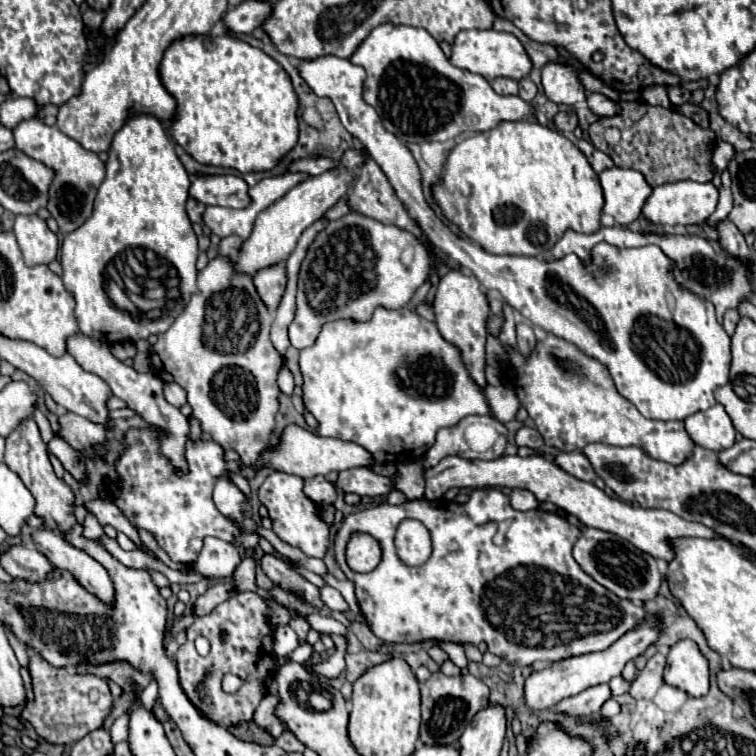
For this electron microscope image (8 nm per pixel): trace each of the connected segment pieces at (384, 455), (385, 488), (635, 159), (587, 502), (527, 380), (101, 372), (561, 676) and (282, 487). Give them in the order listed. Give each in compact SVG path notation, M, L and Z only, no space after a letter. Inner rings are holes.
M376 308L372 320L368 322L338 320L324 324L316 344L300 350L300 370L304 376L304 404L320 424L318 434L352 440L370 450L382 464L418 460L434 444L436 432L440 428L452 428L468 414L488 414L484 392L478 388L478 384L474 384L474 380L470 380L470 374L460 360L458 348L454 348L440 336L434 322L424 320L408 308ZM426 358L430 358L440 370L446 370L452 378L452 386L448 388L448 394L444 398L412 392L402 386L396 374L400 368L412 368Z
M352 468L352 470L340 472L336 486L342 492L354 492L354 494L372 496L372 498L374 496L386 496L394 490L392 480L376 474L372 468Z
M578 70L578 80L584 86L586 92L598 92L604 96L610 96L614 102L620 104L620 112L616 116L598 118L594 124L590 124L588 134L590 142L596 150L608 154L618 168L632 168L642 172L646 182L656 188L660 184L668 182L680 182L680 180L694 180L694 182L710 182L714 178L714 164L712 164L712 150L716 144L716 134L710 128L702 128L690 118L678 114L676 110L662 108L662 106L650 106L640 100L636 102L624 102L618 98L616 90L600 82L596 76L592 76L586 70ZM606 128L618 128L620 140L616 144L606 142L604 132Z
M532 454L532 456L500 456L496 460L484 462L484 460L466 460L460 456L448 456L440 464L424 470L424 480L426 480L426 498L428 500L438 500L444 496L446 490L450 488L486 488L486 486L500 486L500 488L524 488L530 490L540 502L554 502L558 508L564 512L576 516L582 524L600 528L606 532L612 532L628 542L632 542L636 548L642 552L662 558L662 560L672 560L672 548L668 546L670 538L680 538L680 536L698 536L698 538L716 538L712 528L698 524L698 522L688 522L682 520L680 516L668 512L668 510L644 510L640 506L622 502L618 498L606 496L600 488L596 488L590 482L582 482L556 464L552 460Z
M548 334L536 342L530 358L506 346L510 356L510 380L518 392L522 408L534 420L544 444L556 450L582 450L590 442L608 446L640 446L650 458L668 464L682 464L694 448L684 430L684 422L660 422L644 418L630 400L618 394L608 370L594 358L584 356L574 344Z
M76 334L72 338L68 338L68 352L72 354L72 358L88 372L98 374L112 390L112 394L120 400L124 400L128 404L128 408L132 408L138 416L142 416L144 422L148 422L152 428L156 428L160 432L158 436L158 444L160 444L160 452L162 456L166 456L166 460L170 460L170 466L182 476L186 474L186 456L184 456L184 448L186 448L186 440L188 440L188 418L180 414L180 410L172 404L168 404L164 400L162 394L162 386L164 382L158 380L158 376L154 376L152 372L148 374L140 374L134 368L122 364L118 358L114 358L108 350L106 344L88 338L84 334Z
M646 618L632 632L626 632L620 640L616 640L610 648L606 648L602 652L572 656L572 658L566 658L566 660L552 662L552 666L548 666L544 670L532 672L526 678L526 684L524 684L524 700L526 700L526 706L530 710L546 710L546 708L556 706L560 700L564 700L568 696L574 696L574 694L578 694L578 692L582 692L582 690L586 690L590 686L602 684L602 682L610 682L614 676L620 676L622 674L622 668L624 668L624 664L628 660L636 658L650 644L656 642L656 638L660 634L660 630L656 630L656 626L658 626L656 622L652 622L650 618Z
M272 472L264 484L258 490L260 502L268 508L268 516L272 520L272 530L278 534L278 538L290 546L300 548L310 558L324 558L328 546L330 546L330 528L320 518L320 506L314 504L304 494L304 480L294 474L284 472Z

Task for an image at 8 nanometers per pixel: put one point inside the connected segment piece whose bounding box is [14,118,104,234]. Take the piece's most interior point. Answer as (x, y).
(78, 173)

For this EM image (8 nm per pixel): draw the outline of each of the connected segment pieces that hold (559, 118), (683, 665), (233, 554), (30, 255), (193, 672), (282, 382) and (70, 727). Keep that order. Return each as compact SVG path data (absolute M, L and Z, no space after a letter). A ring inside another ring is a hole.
M560 112L560 114L556 114L554 124L560 132L566 132L566 130L572 132L578 126L578 116L576 116L576 112Z
M680 640L670 648L664 682L684 690L692 698L700 698L708 692L708 660L700 654L696 642Z
M206 536L204 548L194 562L194 570L204 578L232 578L240 562L242 556L234 544Z
M16 216L14 236L24 254L28 266L50 264L58 254L58 238L42 218L34 216Z
M236 592L228 600L218 604L208 616L196 616L194 624L188 628L186 642L178 648L174 658L178 664L178 674L184 692L204 716L222 726L234 726L238 722L252 720L258 702L266 694L264 682L274 670L272 634L274 630L268 624L266 604L256 592ZM198 636L210 640L212 648L206 658L200 656L194 648L194 640ZM206 672L210 672L210 678L204 676ZM226 672L234 672L244 682L234 694L226 694L222 690L222 676Z
M282 364L282 368L278 370L278 386L280 386L280 390L284 392L284 394L292 394L292 390L294 390L294 376L292 376L292 372L286 368L286 364Z
M34 652L30 654L30 676L36 698L24 706L22 718L28 720L46 742L70 746L72 742L84 738L88 732L98 730L112 712L114 698L106 680L98 676L74 674L68 668L54 668Z

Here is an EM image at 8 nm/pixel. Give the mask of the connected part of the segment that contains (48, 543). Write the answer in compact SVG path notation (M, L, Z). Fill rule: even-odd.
M38 528L32 532L32 542L38 552L42 552L56 568L72 574L88 592L98 596L102 602L112 604L114 600L114 586L108 572L90 558L86 552L70 546L58 534Z

